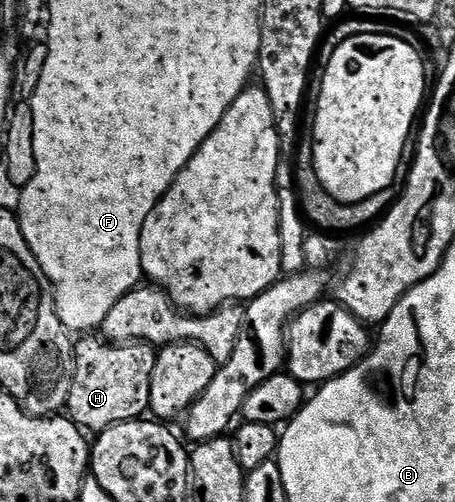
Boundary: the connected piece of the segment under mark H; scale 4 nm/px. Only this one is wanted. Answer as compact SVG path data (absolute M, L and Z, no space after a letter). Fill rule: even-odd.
M83 337L80 343L78 340L74 344L75 372L66 405L70 418L87 433L98 433L118 423L142 419L150 412L151 374L157 354L150 343L116 345L95 338L99 337Z

